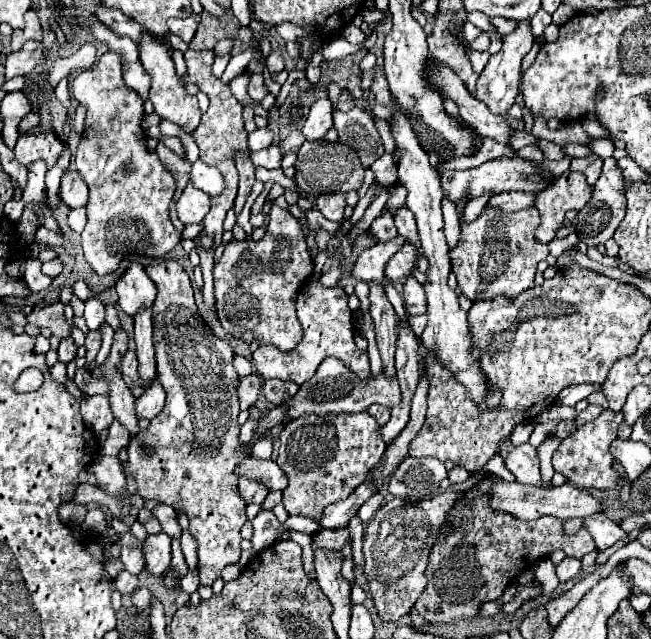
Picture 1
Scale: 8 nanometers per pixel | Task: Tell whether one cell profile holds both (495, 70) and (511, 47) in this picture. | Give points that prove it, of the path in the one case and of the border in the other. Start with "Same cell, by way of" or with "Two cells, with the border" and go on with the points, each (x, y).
Same cell, by way of (499, 70)

